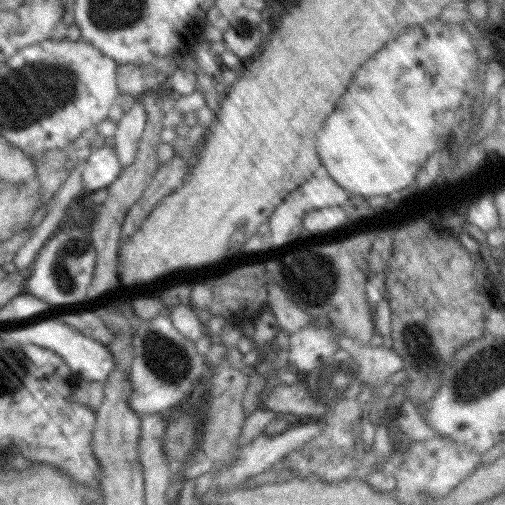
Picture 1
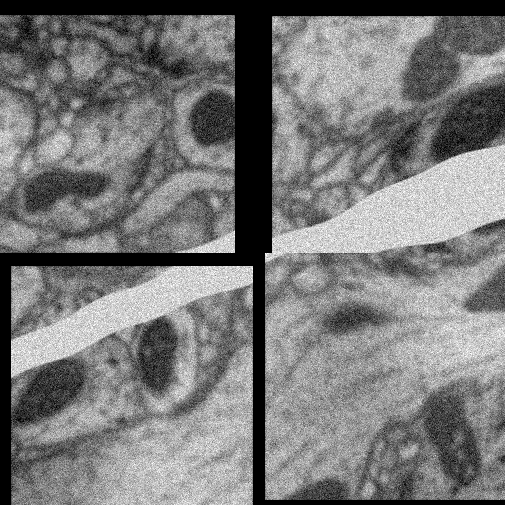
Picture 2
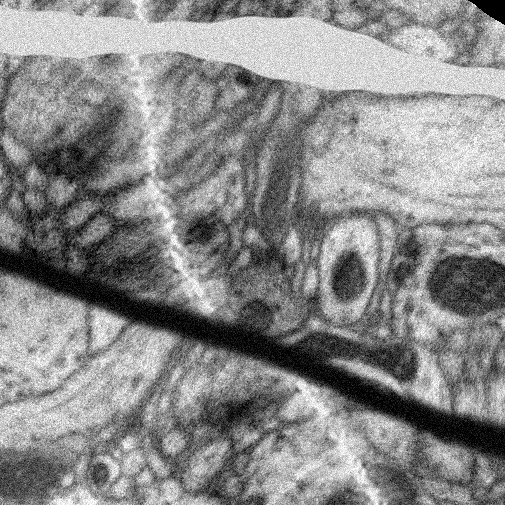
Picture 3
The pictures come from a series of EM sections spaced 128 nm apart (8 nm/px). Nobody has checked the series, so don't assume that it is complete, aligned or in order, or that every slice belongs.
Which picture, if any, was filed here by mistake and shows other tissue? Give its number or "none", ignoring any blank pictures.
none

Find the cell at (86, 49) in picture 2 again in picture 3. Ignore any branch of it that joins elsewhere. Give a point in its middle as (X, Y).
(203, 465)

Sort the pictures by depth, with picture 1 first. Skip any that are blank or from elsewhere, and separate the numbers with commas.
1, 3, 2

